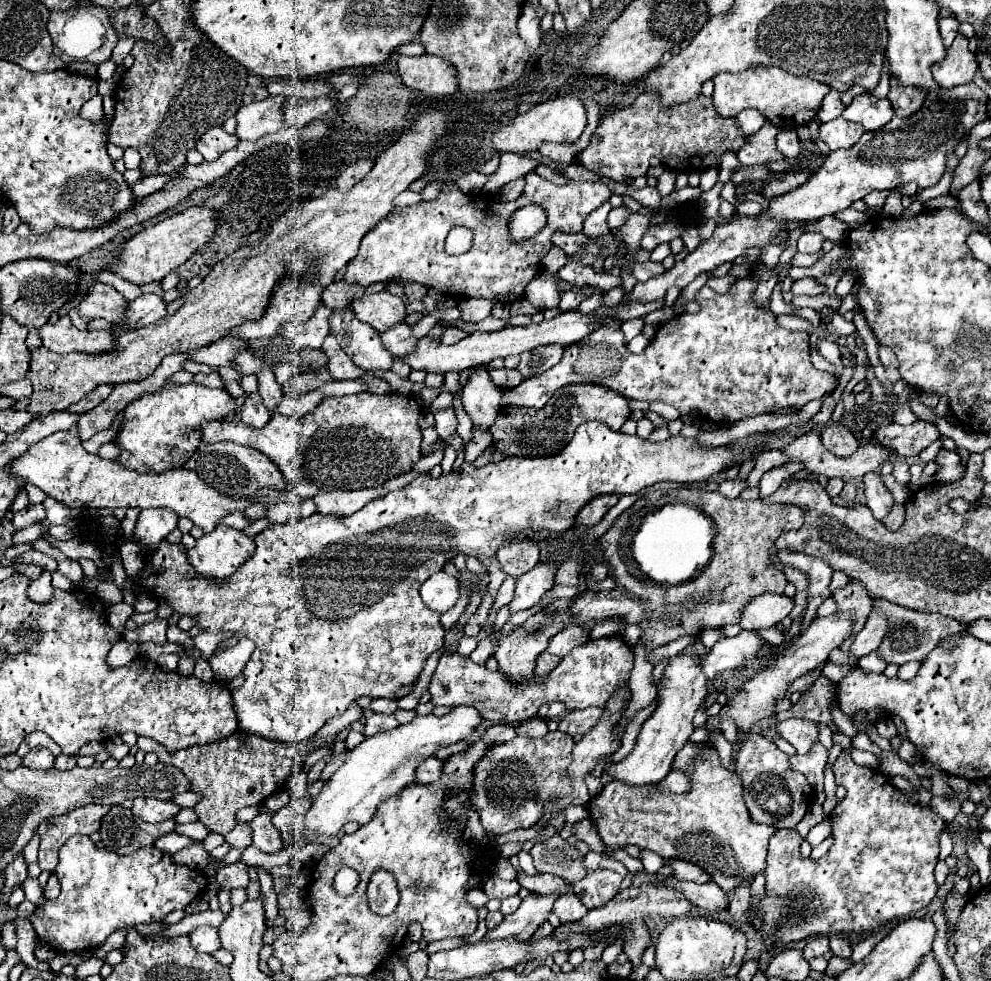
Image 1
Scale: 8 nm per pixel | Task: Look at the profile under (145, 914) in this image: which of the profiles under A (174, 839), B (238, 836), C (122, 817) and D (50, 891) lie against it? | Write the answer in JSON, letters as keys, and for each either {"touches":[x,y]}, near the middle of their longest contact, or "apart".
{"A":{"touches":[162,850]},"B":"apart","C":{"touches":[129,853]},"D":{"touches":[60,887]}}

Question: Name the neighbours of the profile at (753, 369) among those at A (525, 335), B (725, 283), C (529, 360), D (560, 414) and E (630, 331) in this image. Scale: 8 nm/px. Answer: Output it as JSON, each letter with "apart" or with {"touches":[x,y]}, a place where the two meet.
{"A":{"touches":[578,341]},"B":{"touches":[718,292]},"C":{"touches":[549,369]},"D":{"touches":[567,385]},"E":{"touches":[622,336]}}

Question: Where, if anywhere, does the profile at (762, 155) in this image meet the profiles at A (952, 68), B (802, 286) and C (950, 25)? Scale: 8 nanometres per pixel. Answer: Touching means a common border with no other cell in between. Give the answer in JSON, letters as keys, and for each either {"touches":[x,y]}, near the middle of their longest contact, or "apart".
{"A":"apart","B":"apart","C":"apart"}

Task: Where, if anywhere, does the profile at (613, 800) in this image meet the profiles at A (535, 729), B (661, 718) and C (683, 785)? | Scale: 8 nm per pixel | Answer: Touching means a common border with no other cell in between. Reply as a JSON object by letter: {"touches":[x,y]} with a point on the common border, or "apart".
{"A":"apart","B":{"touches":[633,785]},"C":{"touches":[677,793]}}

